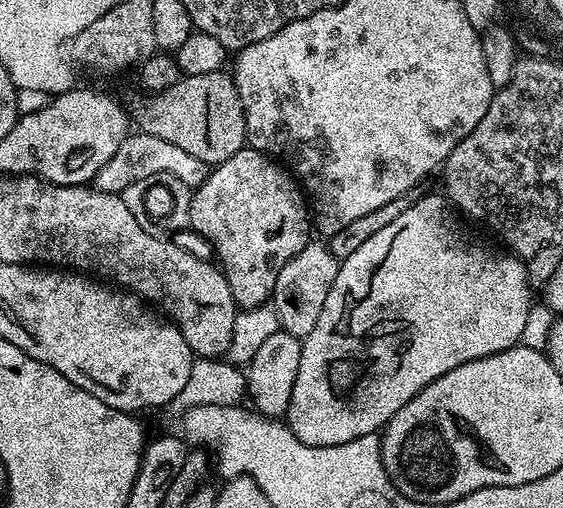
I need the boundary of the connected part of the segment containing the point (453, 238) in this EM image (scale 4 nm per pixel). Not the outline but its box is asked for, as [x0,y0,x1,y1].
[285,193,533,447]

